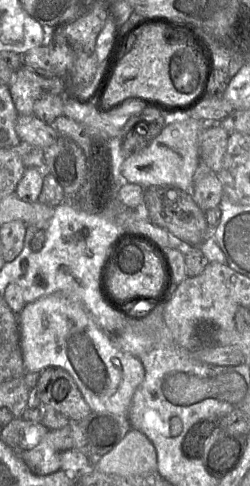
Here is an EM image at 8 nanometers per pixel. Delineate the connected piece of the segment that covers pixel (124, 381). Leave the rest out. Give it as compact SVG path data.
M52 294L26 303L17 318L26 371L62 368L73 378L93 412L128 416L132 397L145 377L144 367L138 358L120 350L83 307Z

